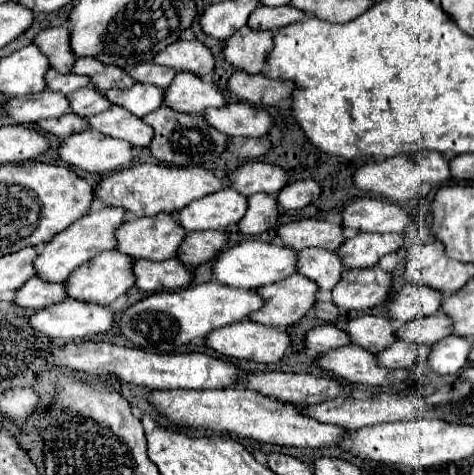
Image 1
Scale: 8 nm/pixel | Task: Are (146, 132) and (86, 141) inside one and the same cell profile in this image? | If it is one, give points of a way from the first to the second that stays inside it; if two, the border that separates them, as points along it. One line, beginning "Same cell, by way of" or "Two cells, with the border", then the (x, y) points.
Two cells, with the border (89, 128), (95, 129), (97, 132), (100, 132), (105, 136), (115, 137), (116, 139), (128, 141), (129, 144), (132, 144), (136, 148)

